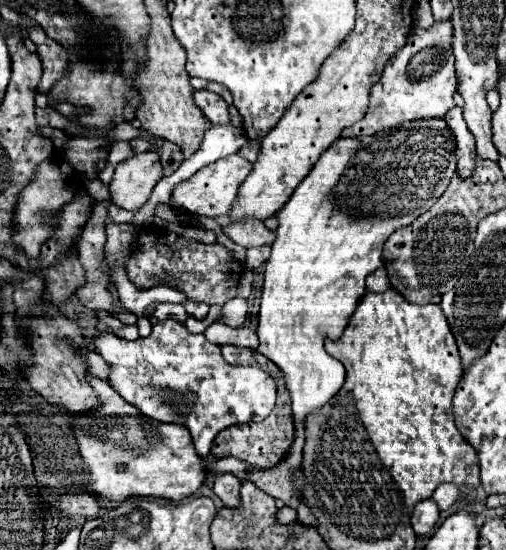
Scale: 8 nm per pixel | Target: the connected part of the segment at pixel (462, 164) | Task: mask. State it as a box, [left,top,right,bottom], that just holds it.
[445,106,475,178]

